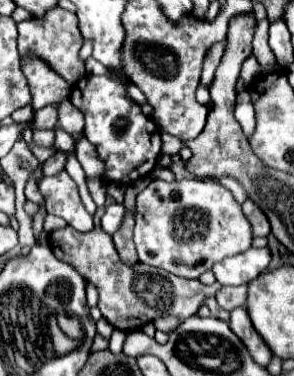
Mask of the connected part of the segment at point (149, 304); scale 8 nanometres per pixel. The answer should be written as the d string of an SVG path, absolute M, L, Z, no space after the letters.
M70 226L62 230L54 230L48 234L48 242L52 252L60 260L66 260L68 264L72 264L72 268L76 268L80 276L84 276L88 282L92 282L98 288L98 308L102 316L112 326L124 332L140 330L144 324L164 316L176 316L180 322L184 322L186 318L198 312L204 298L214 296L216 290L220 288L218 282L214 282L212 286L204 286L198 280L180 278L140 262L132 268L122 264L112 238L100 226L96 226L86 234L76 232Z

